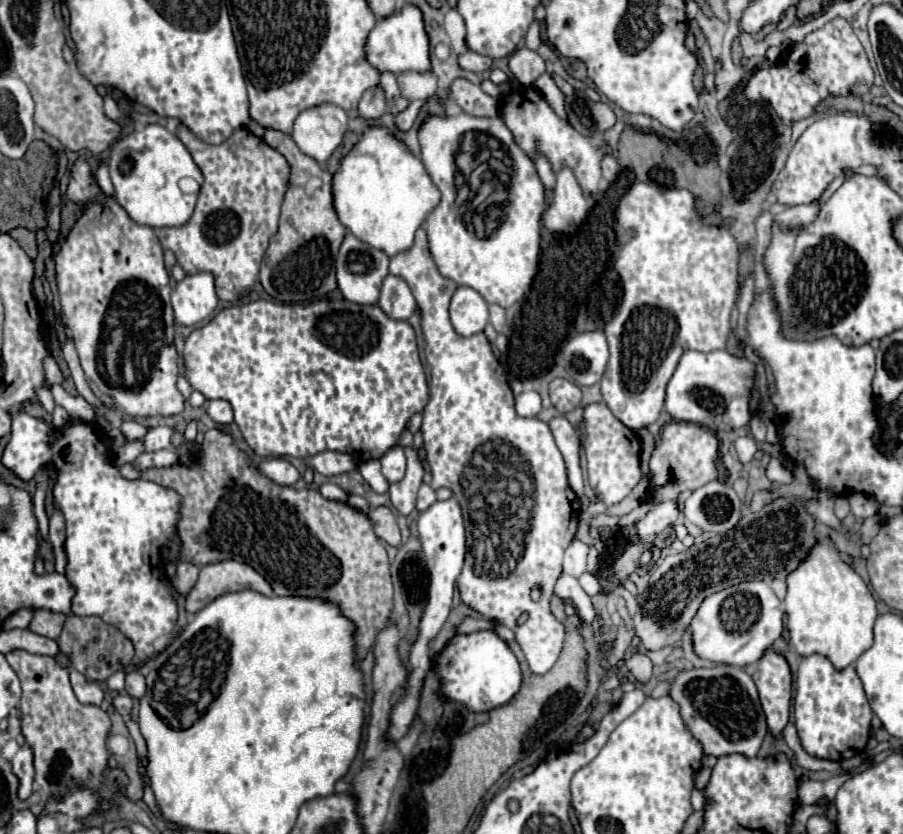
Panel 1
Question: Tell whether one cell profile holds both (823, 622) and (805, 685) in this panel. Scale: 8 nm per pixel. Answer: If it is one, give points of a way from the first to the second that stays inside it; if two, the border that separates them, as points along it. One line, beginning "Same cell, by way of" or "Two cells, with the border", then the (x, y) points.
Two cells, with the border (803, 658), (812, 656), (814, 653), (820, 653), (820, 655), (828, 657), (836, 669), (845, 669), (848, 665), (854, 665)

